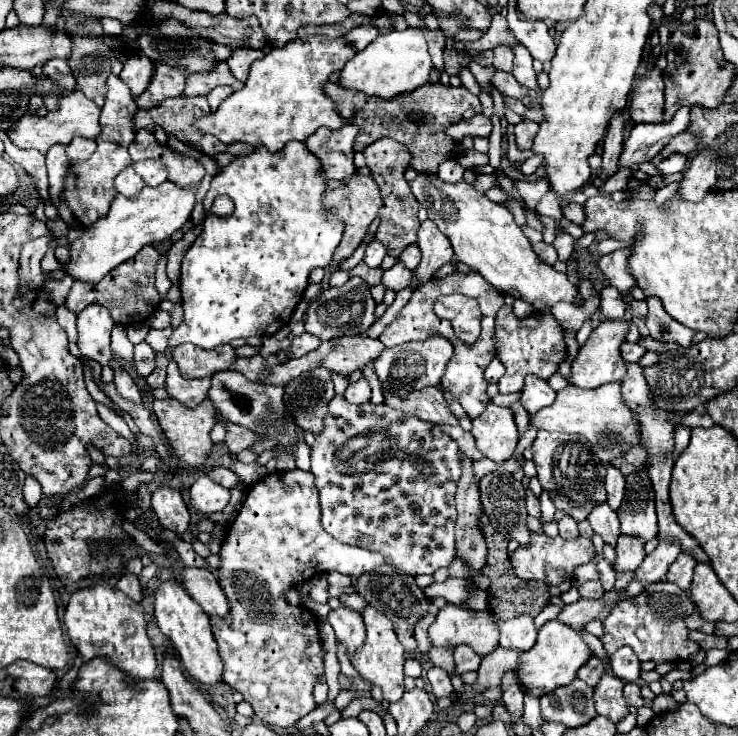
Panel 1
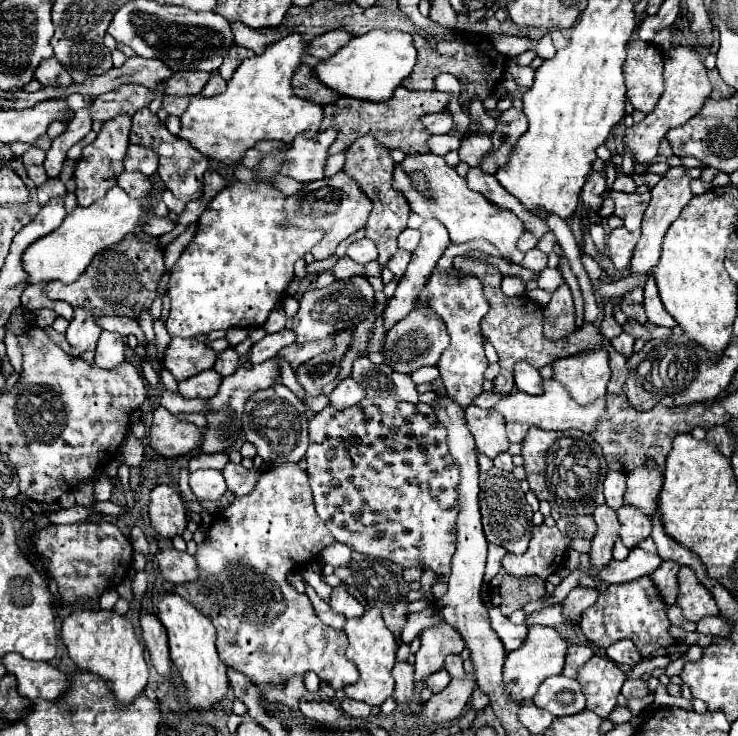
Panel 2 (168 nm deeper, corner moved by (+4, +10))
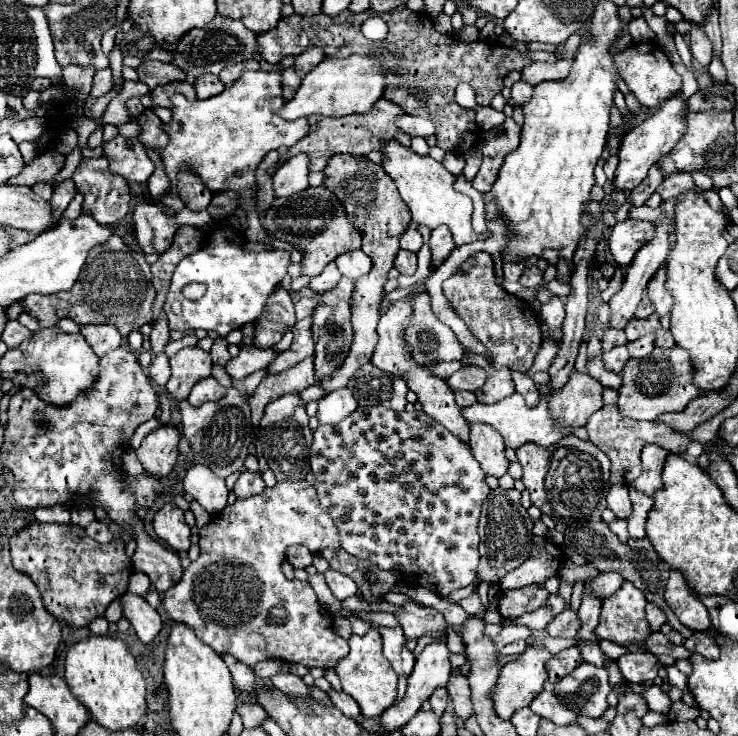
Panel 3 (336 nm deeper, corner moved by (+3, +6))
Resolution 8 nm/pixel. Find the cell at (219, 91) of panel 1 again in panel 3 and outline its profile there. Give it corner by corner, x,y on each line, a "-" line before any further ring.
200,76
198,82
194,82
194,86
196,86
196,96
200,100
212,98
224,90
224,84
220,82
218,76

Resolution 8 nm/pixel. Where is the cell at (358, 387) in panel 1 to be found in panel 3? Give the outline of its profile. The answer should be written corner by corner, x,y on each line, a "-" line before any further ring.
348,388
334,390
320,400
318,420
320,424
338,424
358,408
356,398

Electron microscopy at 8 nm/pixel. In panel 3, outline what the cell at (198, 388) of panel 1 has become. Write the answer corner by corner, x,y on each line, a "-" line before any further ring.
206,378
206,380
200,380
194,388
192,388
192,392
190,392
190,396
188,396
188,402
192,404
192,406
200,406
200,404
204,404
204,402
208,402
208,400
220,400
222,396
226,394
226,388
224,386
220,386
218,382
216,382
216,378

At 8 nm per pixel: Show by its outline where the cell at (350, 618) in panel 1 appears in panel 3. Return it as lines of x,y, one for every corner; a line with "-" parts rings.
328,570
328,572
324,574
324,578
326,578
332,594
334,594
340,602
346,600
346,598
350,598
350,596
356,596
356,592
358,592
354,580
348,578
348,576
344,576
344,574
340,574
340,572
336,572
336,570

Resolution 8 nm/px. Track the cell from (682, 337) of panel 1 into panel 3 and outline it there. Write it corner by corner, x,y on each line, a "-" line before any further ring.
664,266
654,274
654,278
650,280
650,284
648,284
648,298
650,298
650,302
652,302
652,308
654,308
654,312
662,318
662,316
666,316
668,312
670,312
670,308
672,308
672,300
670,300
670,294
666,292
666,288
664,288
664,282
666,282
666,270
664,270

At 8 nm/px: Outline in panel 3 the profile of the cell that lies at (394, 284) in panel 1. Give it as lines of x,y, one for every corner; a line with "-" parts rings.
400,250
400,252
396,254
394,268
396,268
400,274
412,276
412,274
416,272
416,254
412,254
412,252
406,252
406,250

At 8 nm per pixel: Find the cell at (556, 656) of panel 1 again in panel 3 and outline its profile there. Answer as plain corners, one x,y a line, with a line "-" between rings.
528,646
524,654
502,668
492,694
498,716
510,718
516,710
530,706
530,700
544,690
544,682
548,678
546,664
550,658
552,652
546,648

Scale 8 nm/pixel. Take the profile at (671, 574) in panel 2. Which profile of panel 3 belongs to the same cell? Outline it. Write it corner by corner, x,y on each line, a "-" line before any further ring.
648,602
648,604
646,604
646,618
650,620
650,626
652,626
654,632
656,632
656,630
660,630
660,626
666,622
666,612
664,612
660,606
656,606
654,602

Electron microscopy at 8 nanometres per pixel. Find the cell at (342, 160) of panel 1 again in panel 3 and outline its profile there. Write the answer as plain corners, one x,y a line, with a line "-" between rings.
296,154
290,160
286,160
272,176
276,196
292,196
306,190
310,174
308,166
310,166
308,154

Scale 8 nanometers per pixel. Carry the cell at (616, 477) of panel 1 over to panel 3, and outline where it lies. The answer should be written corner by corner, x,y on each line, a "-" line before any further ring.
614,484
606,496
608,508
616,514
616,518
628,518
630,516
630,498
628,498
628,486

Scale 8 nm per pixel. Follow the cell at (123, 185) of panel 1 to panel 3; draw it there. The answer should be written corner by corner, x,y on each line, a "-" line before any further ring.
148,194
134,196
134,200
136,200
134,212
132,212
134,234
144,252
158,252
158,254
164,252
170,246
176,230
182,224
202,228
202,224
212,222
212,218
206,210
192,212
192,210
184,208
178,216
166,216
158,208
158,204
154,204
148,198

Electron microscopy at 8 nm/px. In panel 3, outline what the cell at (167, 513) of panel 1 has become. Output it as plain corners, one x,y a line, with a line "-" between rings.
166,502
152,520
154,532
160,540
164,540
172,550
182,552
190,548
190,528
184,522
184,512
172,504

